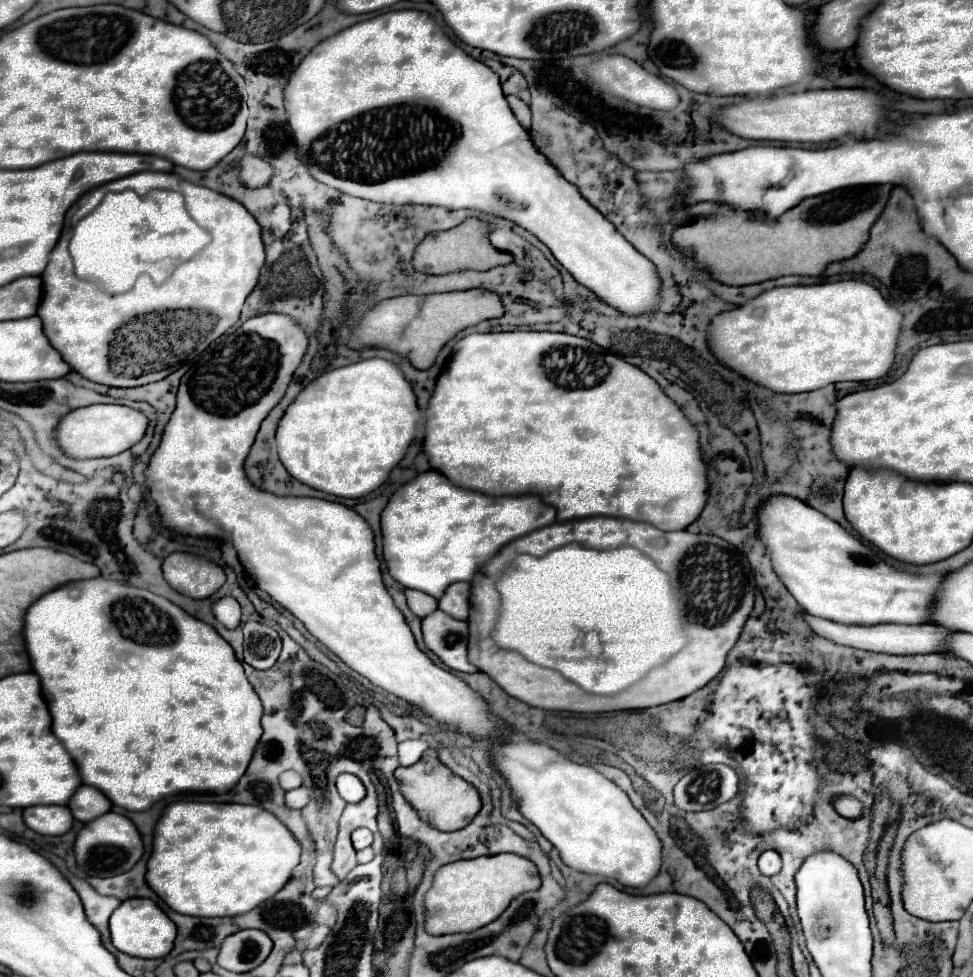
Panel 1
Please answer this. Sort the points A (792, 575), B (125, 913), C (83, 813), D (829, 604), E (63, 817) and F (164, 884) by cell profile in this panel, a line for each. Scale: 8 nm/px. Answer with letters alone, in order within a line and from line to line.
A D
B
C
E
F

